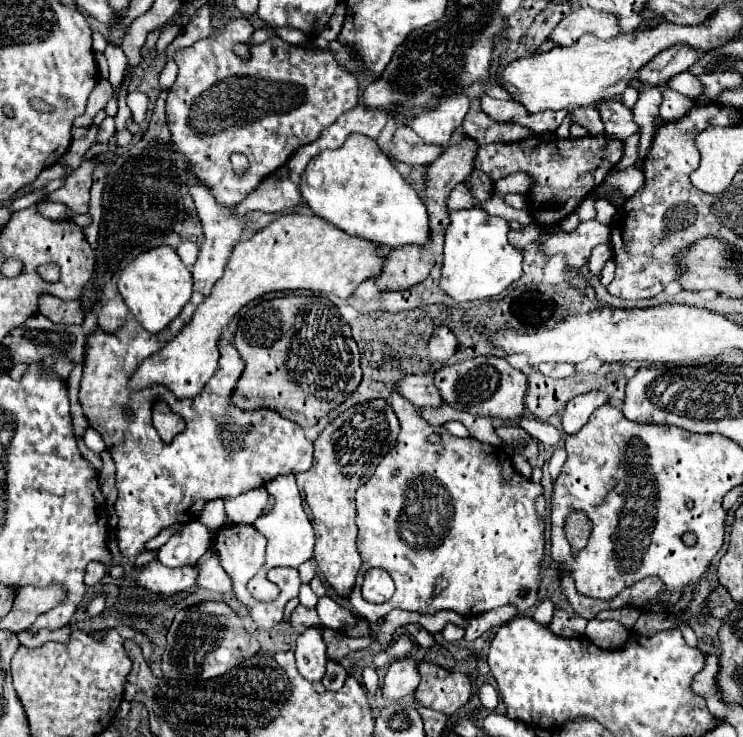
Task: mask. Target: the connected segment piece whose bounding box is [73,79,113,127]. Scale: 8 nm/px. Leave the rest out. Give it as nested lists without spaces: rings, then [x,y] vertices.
[[[101,79],[97,83],[97,87],[89,95],[89,103],[87,103],[85,113],[73,121],[73,127],[89,127],[91,119],[95,117],[95,113],[101,111],[111,97],[113,97],[113,87],[111,87],[109,79]]]

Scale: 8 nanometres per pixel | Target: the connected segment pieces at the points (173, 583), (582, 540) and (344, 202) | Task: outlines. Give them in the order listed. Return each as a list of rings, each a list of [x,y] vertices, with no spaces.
[[[151,561],[145,565],[137,577],[139,585],[151,591],[151,597],[157,599],[157,595],[173,595],[189,590],[196,584],[197,567],[188,565],[180,568],[165,567],[159,561]]]
[[[573,513],[565,523],[565,531],[567,531],[567,539],[571,543],[571,553],[575,557],[585,547],[587,539],[589,539],[591,521],[587,519],[585,513]]]
[[[359,133],[347,137],[339,149],[325,149],[313,157],[301,173],[299,191],[315,215],[349,235],[389,247],[431,243],[429,215],[423,199],[405,183],[379,145]]]

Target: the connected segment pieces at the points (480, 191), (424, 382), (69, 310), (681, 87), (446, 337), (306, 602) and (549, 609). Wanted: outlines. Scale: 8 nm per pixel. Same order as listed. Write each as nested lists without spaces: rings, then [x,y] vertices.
[[[477,169],[471,171],[471,175],[463,181],[463,185],[471,191],[473,199],[479,203],[485,203],[493,197],[493,181],[485,173],[479,173]]]
[[[403,375],[397,385],[395,391],[405,397],[407,401],[411,401],[415,407],[439,407],[441,405],[441,397],[439,391],[433,385],[433,377],[431,375]]]
[[[45,295],[39,299],[39,313],[45,315],[53,323],[83,323],[85,311],[79,301],[63,301],[53,295]]]
[[[683,71],[683,73],[675,75],[667,85],[669,85],[671,89],[687,95],[687,97],[693,97],[693,99],[697,99],[699,95],[703,95],[703,85],[701,85],[699,77],[691,75],[689,71]]]
[[[439,327],[433,333],[433,337],[427,341],[425,349],[427,349],[427,355],[431,359],[431,365],[437,369],[437,367],[445,365],[455,355],[455,351],[457,351],[457,339],[455,339],[455,335],[453,335],[451,329]]]
[[[301,585],[301,591],[299,591],[299,601],[301,601],[301,605],[303,607],[307,607],[307,609],[313,609],[315,605],[317,605],[317,597],[315,597],[315,593],[309,589],[309,585]]]
[[[545,599],[545,601],[541,601],[535,609],[535,613],[533,613],[533,619],[537,621],[537,623],[541,623],[541,625],[547,625],[549,621],[551,621],[551,617],[553,617],[553,601],[551,599]]]

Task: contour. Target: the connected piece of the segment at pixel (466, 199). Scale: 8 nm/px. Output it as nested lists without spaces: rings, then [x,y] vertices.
[[[457,185],[447,201],[447,209],[465,209],[465,207],[479,207],[475,205],[475,201],[471,201],[471,195],[467,193],[467,189],[463,189],[463,185]]]

